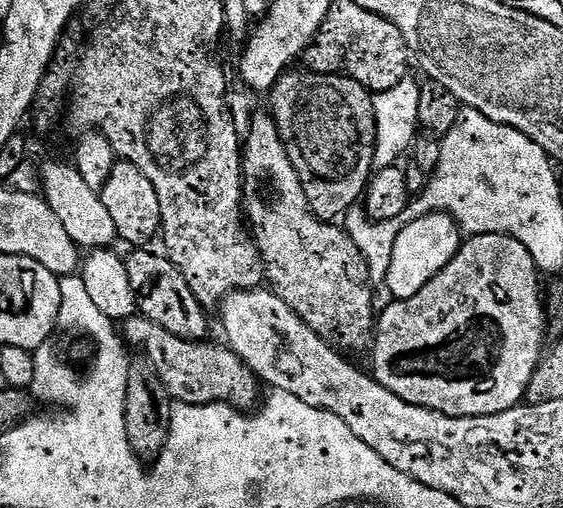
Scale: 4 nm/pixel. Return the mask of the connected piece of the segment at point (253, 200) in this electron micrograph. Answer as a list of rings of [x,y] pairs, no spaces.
[[[271,115],[268,120],[252,120],[249,135],[243,144],[243,156],[249,159],[253,170],[260,170],[261,160],[274,160],[274,164],[265,164],[261,168],[265,180],[256,174],[246,175],[243,180],[243,204],[247,209],[247,222],[255,233],[255,243],[261,252],[261,259],[267,265],[268,283],[272,291],[283,298],[283,302],[287,302],[287,306],[291,306],[291,310],[295,310],[295,314],[299,314],[299,318],[307,322],[311,330],[315,330],[315,334],[319,334],[319,338],[334,348],[346,353],[357,352],[360,348],[368,349],[375,339],[374,281],[371,279],[369,262],[361,252],[360,243],[344,227],[337,225],[336,228],[333,224],[325,224],[329,222],[309,207],[304,183],[300,179],[293,180],[293,160],[281,141],[282,129],[276,120],[269,124],[272,119]]]

